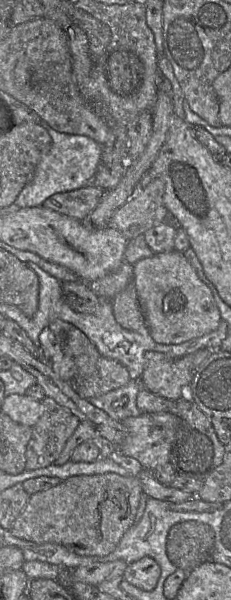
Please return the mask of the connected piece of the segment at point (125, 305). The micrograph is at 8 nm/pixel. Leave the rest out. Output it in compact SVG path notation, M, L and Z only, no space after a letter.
M134 282L118 293L111 303L114 317L123 328L138 332L147 326Z

